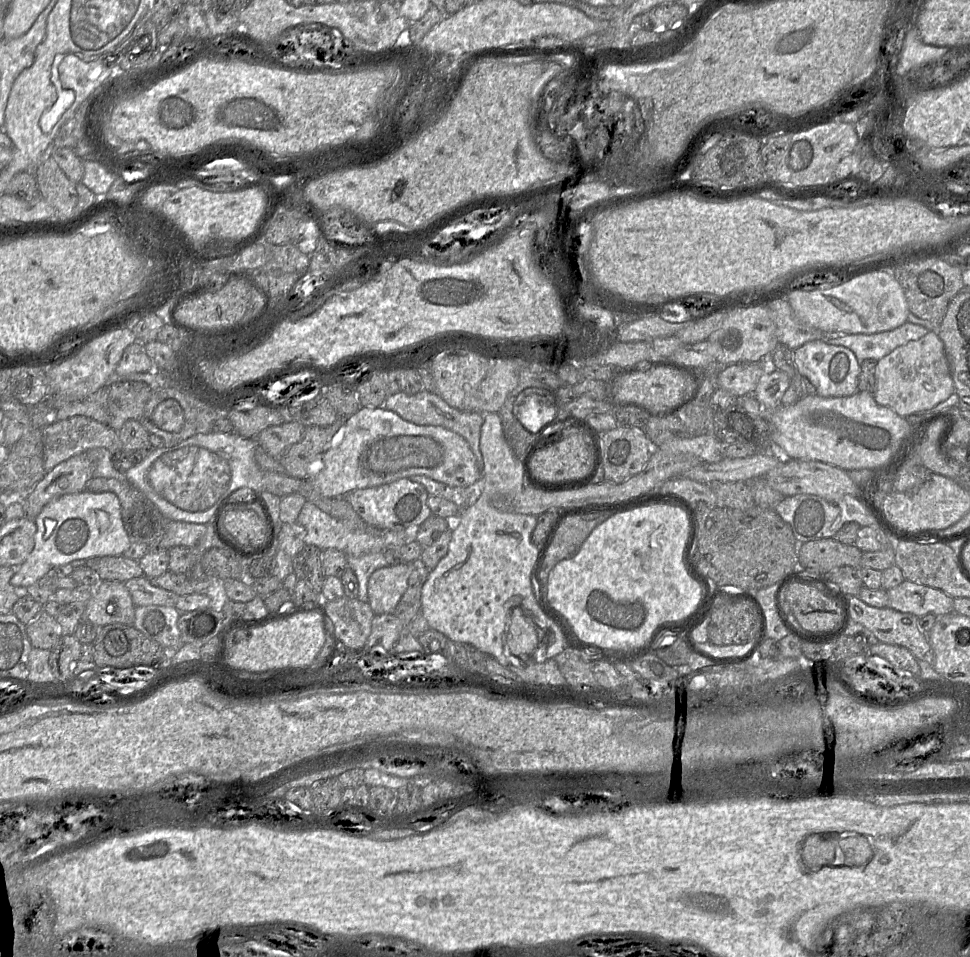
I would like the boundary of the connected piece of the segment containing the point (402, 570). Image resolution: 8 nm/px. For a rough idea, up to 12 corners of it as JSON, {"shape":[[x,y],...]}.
{"shape":[[411,563],[377,569],[368,581],[375,615],[392,614]]}

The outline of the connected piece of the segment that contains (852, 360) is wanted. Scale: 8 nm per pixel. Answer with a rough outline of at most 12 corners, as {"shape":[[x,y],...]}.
{"shape":[[821,340],[793,351],[822,397],[858,392],[860,361]]}

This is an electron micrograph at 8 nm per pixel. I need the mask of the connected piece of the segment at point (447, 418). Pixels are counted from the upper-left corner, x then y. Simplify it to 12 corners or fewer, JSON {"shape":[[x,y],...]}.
{"shape":[[436,392],[387,396],[382,407],[416,425],[461,435],[483,477],[481,413],[451,407]]}

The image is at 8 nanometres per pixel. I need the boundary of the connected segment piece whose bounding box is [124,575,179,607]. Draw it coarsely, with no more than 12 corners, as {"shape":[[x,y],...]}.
{"shape":[[144,575],[124,582],[137,606],[174,606],[178,595]]}

